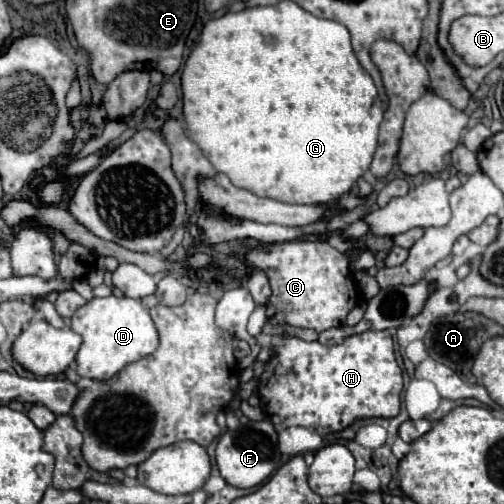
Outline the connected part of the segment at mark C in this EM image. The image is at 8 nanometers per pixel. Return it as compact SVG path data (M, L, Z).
M288 241L274 243L270 249L262 245L250 249L244 255L248 275L254 269L262 269L268 275L272 295L268 299L268 323L272 325L292 325L306 327L318 333L340 327L346 321L350 309L360 301L354 279L344 277L344 253L336 251L328 243L308 243L308 241Z

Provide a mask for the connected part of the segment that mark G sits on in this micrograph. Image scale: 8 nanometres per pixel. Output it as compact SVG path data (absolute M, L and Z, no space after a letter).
M280 1L278 5L268 7L246 7L238 13L224 13L218 19L210 19L200 33L198 45L186 59L182 71L182 101L184 101L184 122L182 122L184 131L190 139L198 143L198 147L202 149L206 159L216 167L216 171L228 175L236 187L246 189L254 195L278 199L282 203L304 203L304 205L334 203L338 197L342 197L342 193L348 193L354 187L354 181L358 181L362 173L370 167L378 143L378 127L384 115L374 81L368 73L364 73L360 61L352 51L348 29L336 21L320 19L304 11L294 1Z

